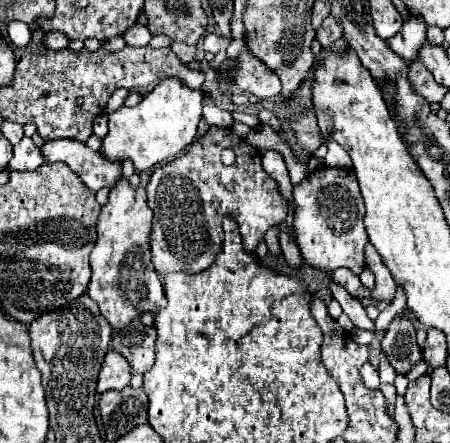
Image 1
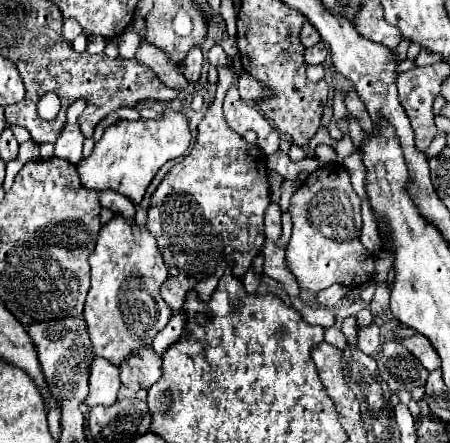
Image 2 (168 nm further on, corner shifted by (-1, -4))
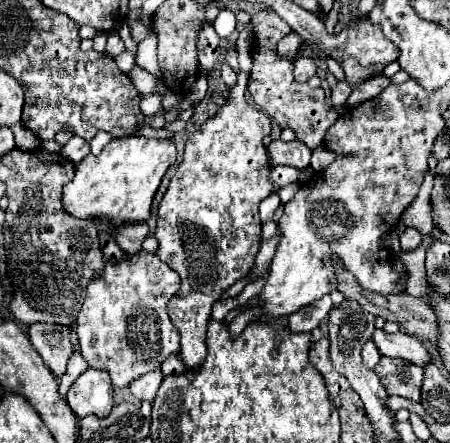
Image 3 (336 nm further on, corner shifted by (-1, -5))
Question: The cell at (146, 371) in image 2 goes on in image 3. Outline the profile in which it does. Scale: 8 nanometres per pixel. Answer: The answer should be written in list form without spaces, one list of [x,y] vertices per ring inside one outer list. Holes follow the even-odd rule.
[[[156,370],[152,374],[146,374],[144,378],[138,378],[132,386],[130,386],[130,392],[142,400],[142,402],[154,402],[156,398],[156,392],[160,388],[160,382],[162,382],[162,372]]]

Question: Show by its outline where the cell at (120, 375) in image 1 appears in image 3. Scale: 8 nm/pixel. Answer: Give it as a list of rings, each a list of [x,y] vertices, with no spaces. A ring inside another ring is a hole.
[[[88,368],[66,394],[72,412],[78,418],[94,414],[104,418],[112,410],[112,382],[104,370]]]

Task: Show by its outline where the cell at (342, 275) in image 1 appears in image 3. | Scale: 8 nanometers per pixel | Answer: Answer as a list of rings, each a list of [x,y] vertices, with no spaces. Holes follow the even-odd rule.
[[[324,296],[316,300],[312,306],[304,306],[304,310],[292,314],[292,318],[288,318],[288,326],[292,332],[312,332],[328,316],[330,308],[332,308],[332,300],[330,296]]]

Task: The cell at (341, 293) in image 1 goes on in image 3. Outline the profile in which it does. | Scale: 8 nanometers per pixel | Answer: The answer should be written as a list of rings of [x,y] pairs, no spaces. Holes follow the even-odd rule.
[[[368,340],[362,348],[362,364],[366,368],[374,368],[378,364],[378,360],[380,360],[380,352],[376,350],[376,346],[372,346],[372,340]]]

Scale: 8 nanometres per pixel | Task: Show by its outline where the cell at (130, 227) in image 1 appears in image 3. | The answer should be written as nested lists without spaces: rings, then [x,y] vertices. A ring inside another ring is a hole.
[[[144,250],[140,254],[126,254],[124,260],[118,264],[106,262],[102,278],[88,284],[82,310],[76,316],[80,348],[82,356],[92,368],[106,370],[110,374],[114,388],[128,388],[140,376],[158,370],[170,354],[180,352],[180,334],[176,334],[176,328],[172,326],[166,312],[166,304],[176,294],[178,286],[180,276],[158,256]]]

